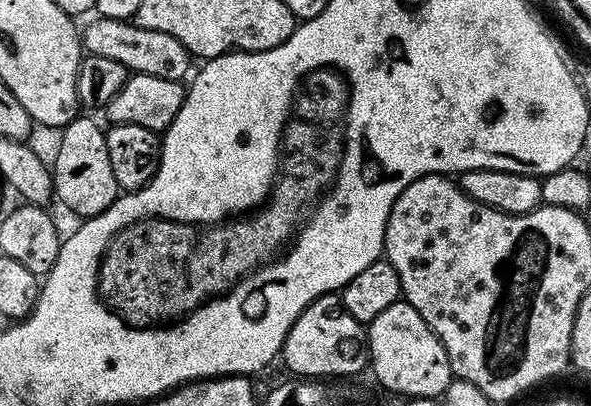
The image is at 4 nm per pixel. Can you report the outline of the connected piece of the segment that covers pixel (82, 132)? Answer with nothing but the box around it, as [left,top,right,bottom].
[51,116,119,220]

